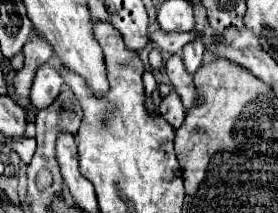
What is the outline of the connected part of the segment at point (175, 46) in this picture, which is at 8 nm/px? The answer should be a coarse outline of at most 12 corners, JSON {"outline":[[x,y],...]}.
{"outline":[[203,31],[151,33],[151,43],[167,53],[181,53],[183,45],[203,39]]}

